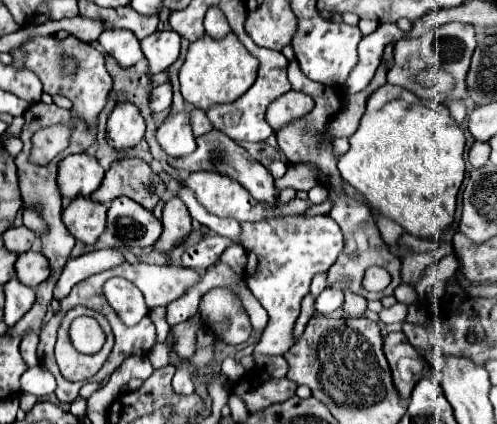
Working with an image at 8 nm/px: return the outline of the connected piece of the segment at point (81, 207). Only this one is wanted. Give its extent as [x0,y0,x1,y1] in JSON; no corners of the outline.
[63,196,107,244]

